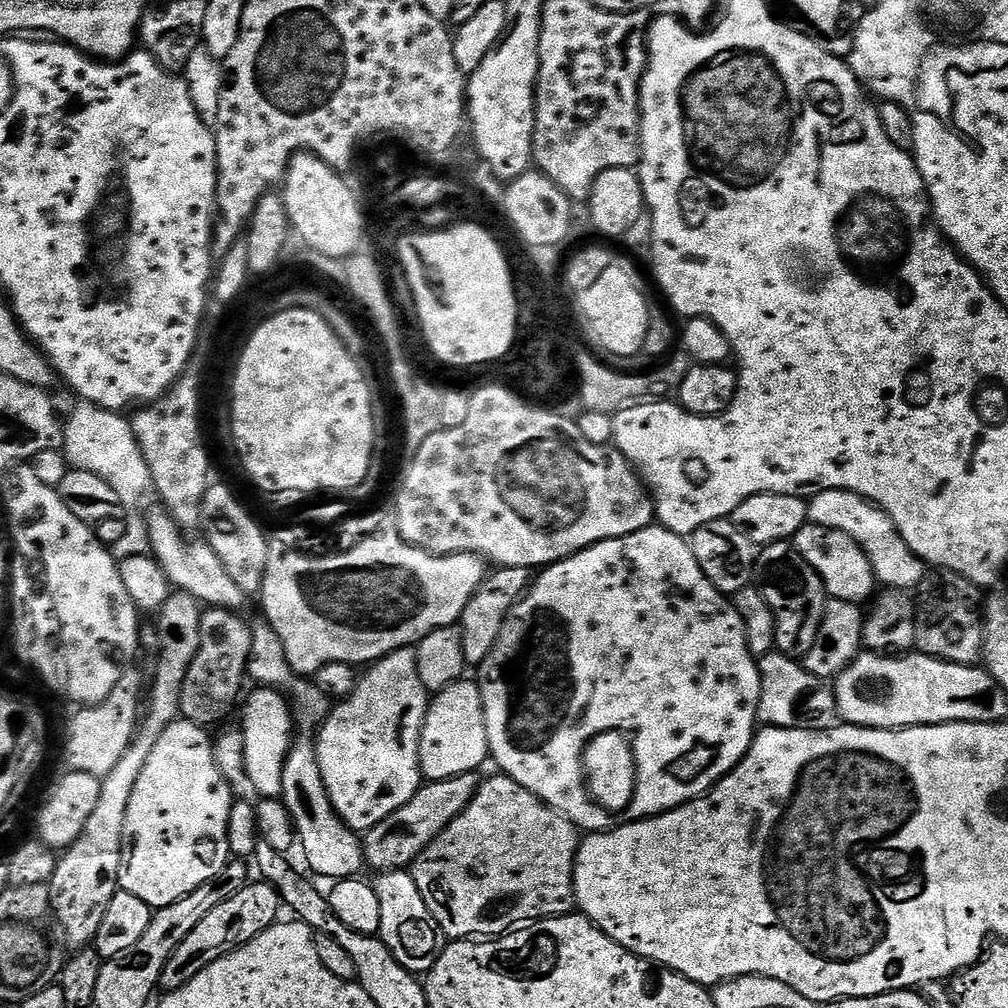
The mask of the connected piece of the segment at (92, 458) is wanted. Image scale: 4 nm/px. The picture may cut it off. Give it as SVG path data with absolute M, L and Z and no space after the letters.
M77 403L77 408L68 416L68 424L62 428L62 449L64 456L75 470L86 470L90 474L98 474L118 494L125 509L132 510L143 502L153 491L150 470L146 466L146 458L142 458L142 450L134 438L131 423L123 420L123 415L116 414L108 408L99 408L96 404Z

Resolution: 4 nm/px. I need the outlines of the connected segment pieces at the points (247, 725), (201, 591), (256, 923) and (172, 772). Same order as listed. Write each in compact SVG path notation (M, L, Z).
M263 686L255 689L244 704L244 717L238 720L246 742L246 772L254 782L257 797L276 798L282 790L284 759L294 743L294 721L289 701L277 689Z
M159 511L153 514L152 520L147 521L150 552L164 568L169 585L173 589L188 592L204 606L242 609L246 594L238 586L238 582L234 582L234 578L226 574L226 566L222 566L222 558L218 558L218 554L214 554L214 550L203 539L189 539L167 511Z
M263 882L245 884L242 890L238 890L238 894L230 894L230 898L218 902L218 906L214 906L214 910L210 910L210 914L206 914L206 918L202 918L202 922L198 922L198 926L194 926L194 930L190 930L190 934L186 934L182 942L178 942L174 954L170 954L162 970L160 988L168 992L178 990L183 984L190 982L190 978L202 974L206 966L218 962L218 958L258 938L262 930L281 919L280 912L282 913L282 901L274 886Z
M183 718L175 720L166 730L166 734L162 734L162 738L158 738L158 746L154 746L154 750L151 751L150 758L138 778L138 783L134 785L134 794L130 794L130 806L126 806L126 826L122 834L122 866L118 870L119 891L134 894L134 898L142 898L142 902L149 904L153 910L170 906L174 902L178 902L178 898L186 898L186 894L190 894L194 890L198 890L198 886L210 882L210 878L214 878L230 863L227 828L234 797L230 786L222 778L222 774L214 762L212 740L207 734L208 732L203 727L192 724L188 720Z

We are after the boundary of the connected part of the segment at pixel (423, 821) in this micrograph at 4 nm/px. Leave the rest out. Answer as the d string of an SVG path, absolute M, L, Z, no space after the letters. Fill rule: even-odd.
M479 771L467 772L445 780L434 780L420 787L414 798L406 802L406 806L394 810L390 818L378 822L378 826L374 826L363 837L362 847L367 867L376 868L377 873L398 872L415 864L430 842L434 842L434 838L438 838L438 834L442 834L442 830L454 822L454 818L458 818L466 806L470 806L482 783L480 775Z

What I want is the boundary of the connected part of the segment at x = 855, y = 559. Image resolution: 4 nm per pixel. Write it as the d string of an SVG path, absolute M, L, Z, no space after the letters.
M809 522L802 530L798 530L794 538L794 547L798 550L798 554L802 554L802 558L806 558L806 562L810 562L810 566L820 575L824 590L831 599L845 600L858 605L863 605L873 599L878 588L878 581L870 566L870 558L866 558L866 554L860 549L858 542L854 542L854 538L833 528Z

